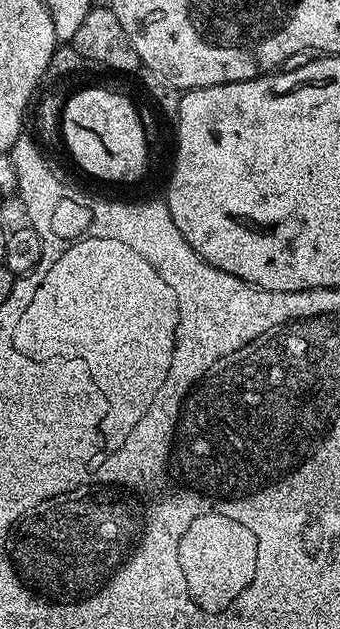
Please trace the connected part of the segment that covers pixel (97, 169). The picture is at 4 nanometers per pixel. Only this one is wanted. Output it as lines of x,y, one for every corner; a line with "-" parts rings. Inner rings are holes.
102,86
75,89
70,94
62,112
61,141
84,173
106,182
136,181
145,172
146,157
150,154
138,106

